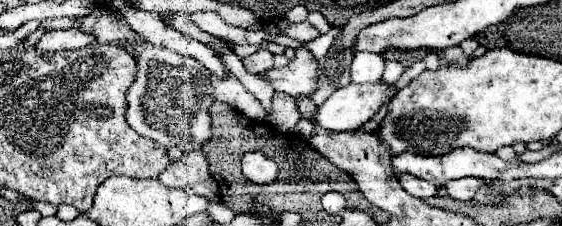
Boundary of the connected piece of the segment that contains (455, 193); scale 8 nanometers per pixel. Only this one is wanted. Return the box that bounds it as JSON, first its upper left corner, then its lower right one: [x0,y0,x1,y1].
[444,178,484,202]

